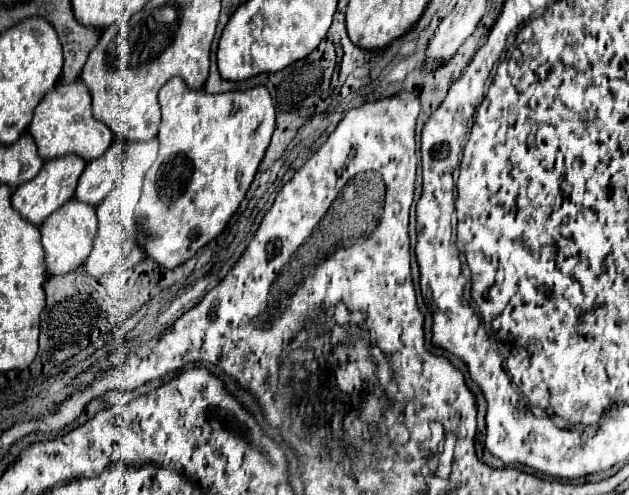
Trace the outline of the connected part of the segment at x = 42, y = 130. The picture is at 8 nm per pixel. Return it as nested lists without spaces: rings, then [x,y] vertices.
[[[82,79],[70,83],[58,83],[34,109],[34,119],[28,127],[28,133],[34,137],[38,153],[42,159],[54,159],[66,153],[76,153],[84,161],[92,161],[102,157],[106,149],[114,143],[114,133],[102,121],[92,115],[92,97],[86,91]]]

